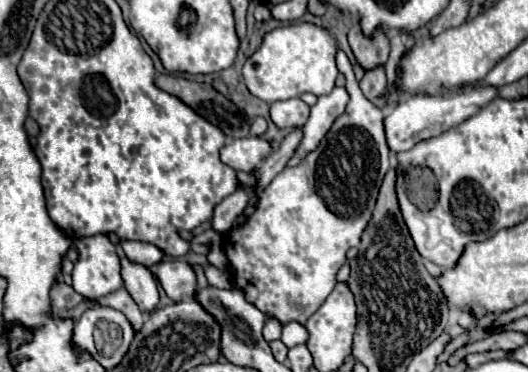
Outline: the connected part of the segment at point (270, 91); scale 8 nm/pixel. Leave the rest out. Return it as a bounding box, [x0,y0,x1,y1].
[243,23,337,103]

